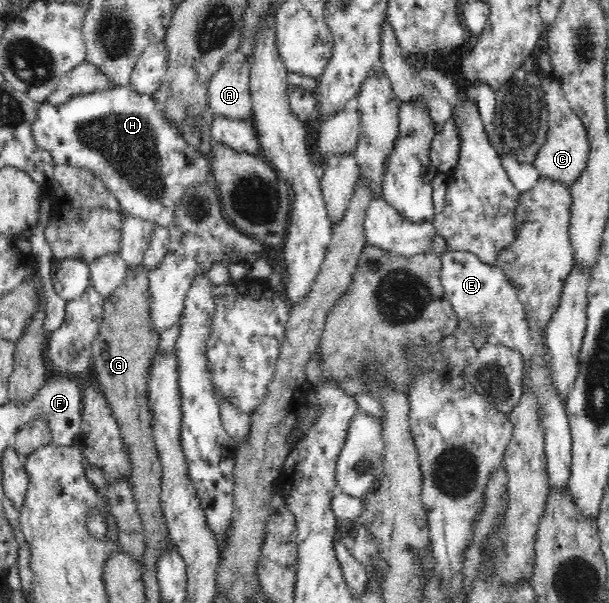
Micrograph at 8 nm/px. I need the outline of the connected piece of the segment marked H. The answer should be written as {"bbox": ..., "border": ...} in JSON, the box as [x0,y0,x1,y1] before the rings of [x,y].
{"bbox":[33,86,211,228],"border":[[[114,86],[112,89],[74,95],[65,104],[51,105],[48,100],[39,104],[39,114],[33,123],[33,139],[39,149],[53,157],[55,165],[70,165],[91,171],[103,181],[119,201],[125,214],[148,220],[154,225],[171,228],[175,222],[175,208],[187,188],[210,179],[211,162],[185,141],[177,124],[165,119],[163,111],[151,94],[139,94],[131,86]]]}

